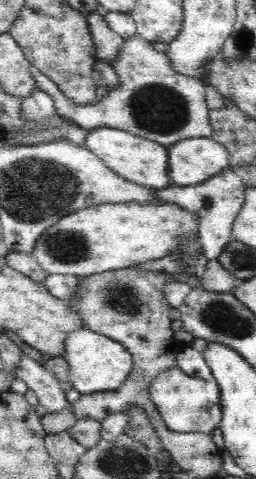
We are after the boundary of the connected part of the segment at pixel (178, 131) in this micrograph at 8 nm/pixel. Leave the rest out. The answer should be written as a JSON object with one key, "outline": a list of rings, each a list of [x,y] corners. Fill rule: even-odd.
{"outline":[[[138,34],[124,39],[111,66],[118,74],[118,87],[108,90],[108,95],[98,103],[87,106],[72,105],[58,85],[37,67],[30,65],[30,74],[36,87],[53,97],[57,114],[80,127],[121,129],[168,147],[183,139],[211,137],[213,125],[206,101],[206,85],[174,72],[166,53],[154,50],[151,42]]]}

